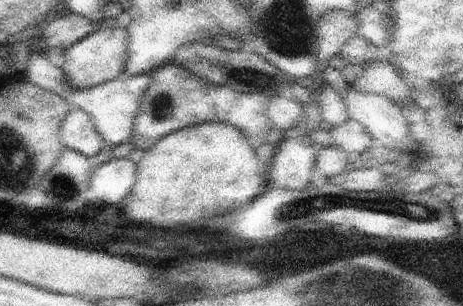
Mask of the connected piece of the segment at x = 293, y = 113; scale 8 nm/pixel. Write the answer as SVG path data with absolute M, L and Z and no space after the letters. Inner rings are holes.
M273 95L267 105L267 115L273 123L275 133L285 133L285 129L295 127L299 121L305 121L305 113L301 103L297 103L289 95Z

